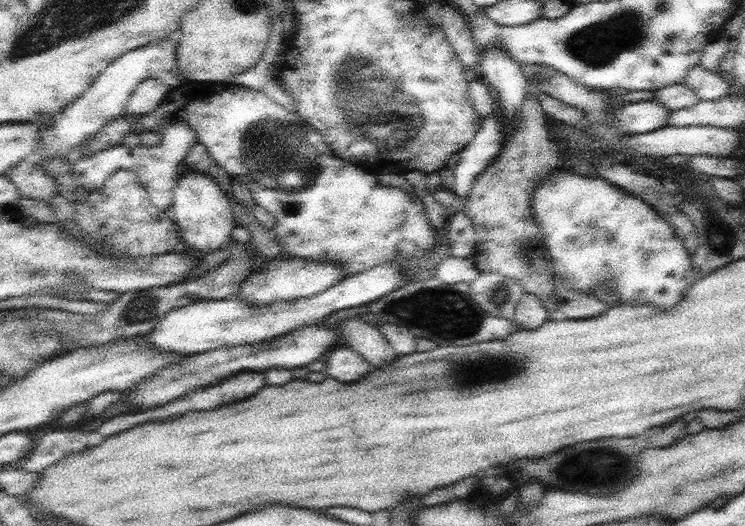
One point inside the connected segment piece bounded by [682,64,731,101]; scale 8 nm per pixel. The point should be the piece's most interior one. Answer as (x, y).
(709, 85)

